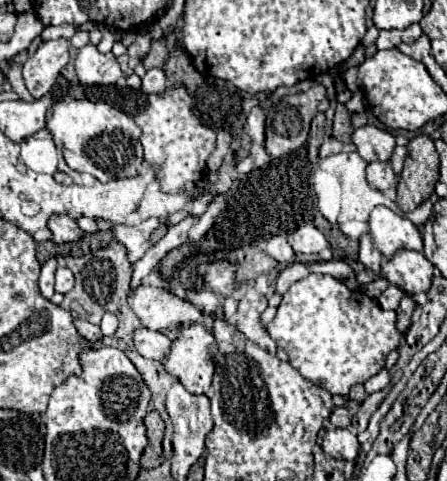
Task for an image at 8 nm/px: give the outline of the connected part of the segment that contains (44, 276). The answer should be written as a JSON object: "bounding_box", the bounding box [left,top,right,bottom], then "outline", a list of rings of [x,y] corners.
{"bounding_box":[39,257,61,299],"outline":[[[49,257],[45,263],[43,263],[43,267],[41,267],[41,275],[39,275],[39,289],[41,289],[41,293],[47,297],[47,299],[51,299],[53,297],[53,281],[55,281],[55,271],[57,271],[57,267],[61,265],[61,259],[57,259],[57,257]]]}

